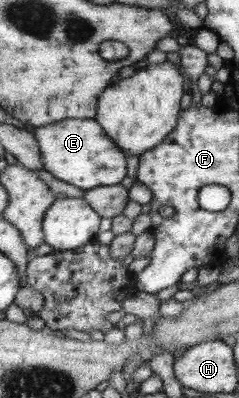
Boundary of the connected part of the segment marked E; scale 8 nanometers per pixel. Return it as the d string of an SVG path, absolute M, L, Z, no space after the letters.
M70 118L44 127L36 127L33 134L41 149L42 169L72 186L89 191L99 186L121 184L126 176L125 151L106 135L104 128L96 120Z

